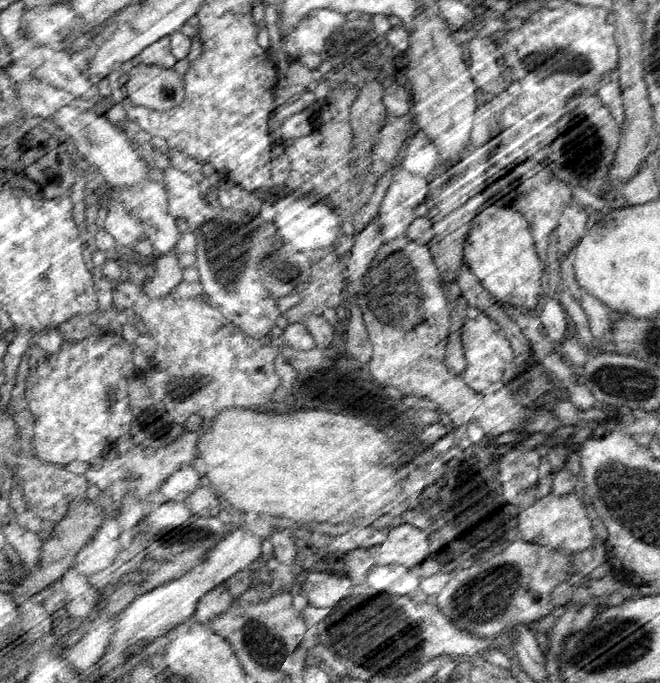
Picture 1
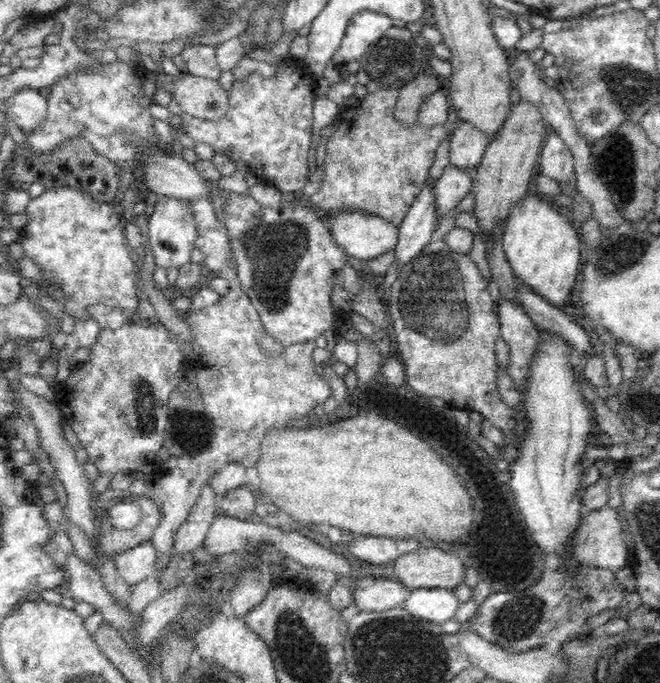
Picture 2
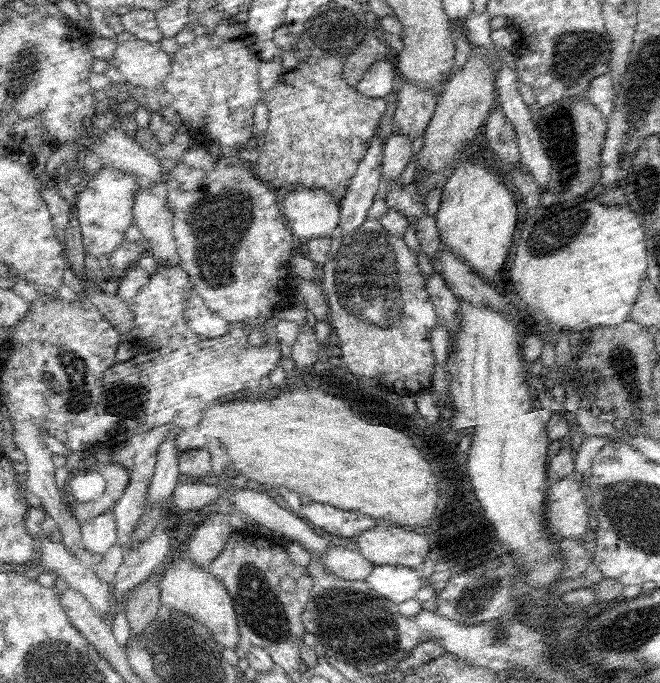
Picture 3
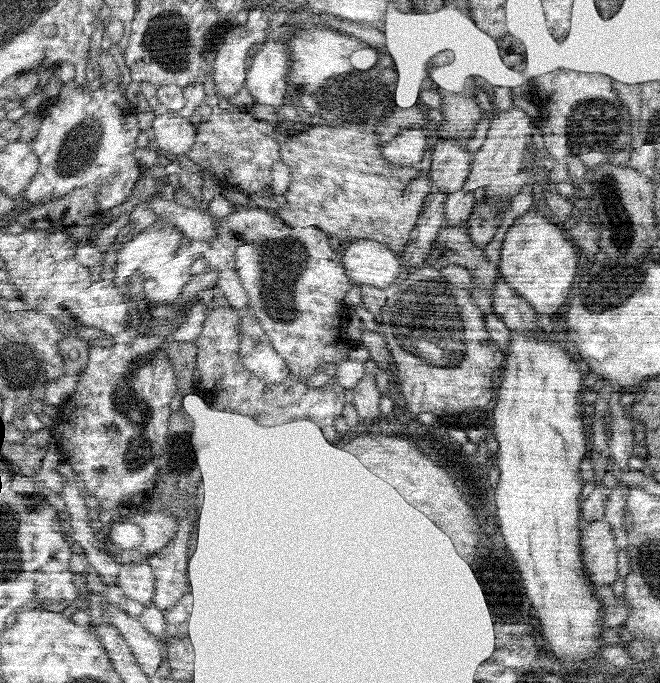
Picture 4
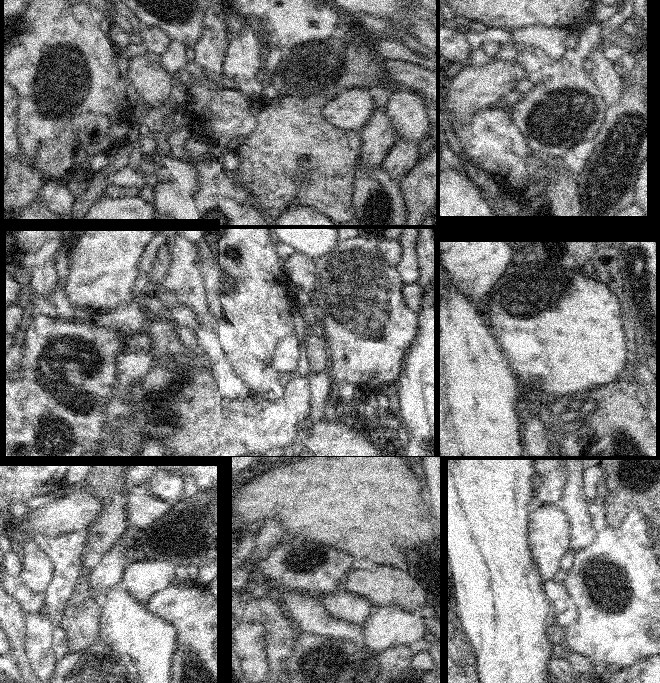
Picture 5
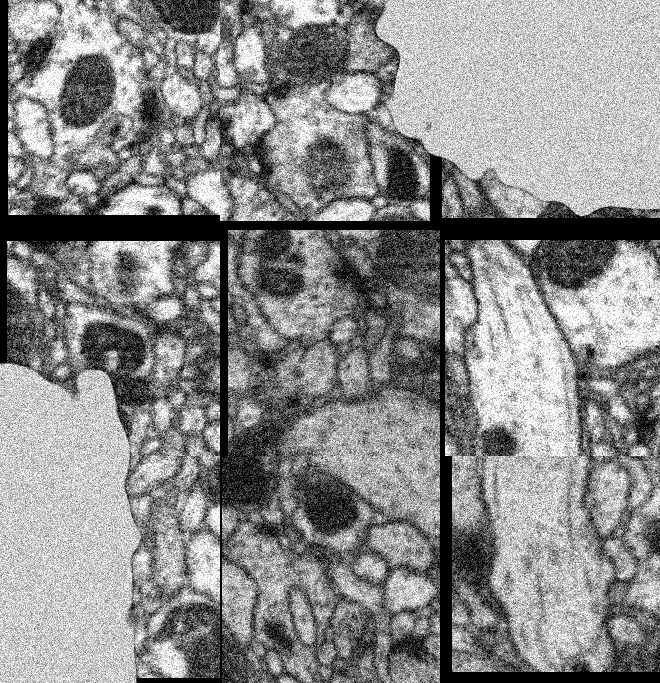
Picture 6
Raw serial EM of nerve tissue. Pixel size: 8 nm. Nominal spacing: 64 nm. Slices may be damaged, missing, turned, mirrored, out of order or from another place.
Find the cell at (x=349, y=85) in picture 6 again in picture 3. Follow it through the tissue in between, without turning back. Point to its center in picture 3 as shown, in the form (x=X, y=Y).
(x=376, y=82)

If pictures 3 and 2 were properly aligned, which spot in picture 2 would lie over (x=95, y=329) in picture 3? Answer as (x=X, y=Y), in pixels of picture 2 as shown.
(x=164, y=350)

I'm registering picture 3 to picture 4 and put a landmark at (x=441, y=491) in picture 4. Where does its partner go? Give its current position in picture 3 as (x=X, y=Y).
(x=407, y=454)

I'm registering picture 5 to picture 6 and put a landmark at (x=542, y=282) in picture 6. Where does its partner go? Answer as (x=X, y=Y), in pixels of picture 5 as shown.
(x=491, y=316)

